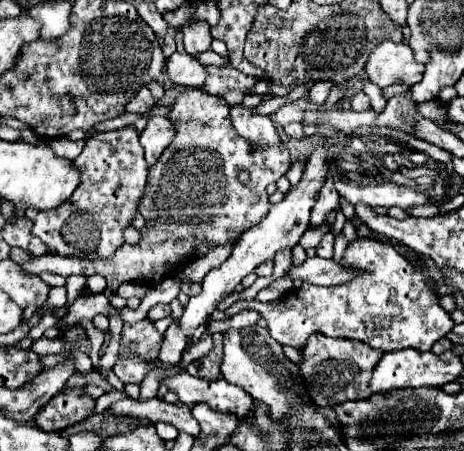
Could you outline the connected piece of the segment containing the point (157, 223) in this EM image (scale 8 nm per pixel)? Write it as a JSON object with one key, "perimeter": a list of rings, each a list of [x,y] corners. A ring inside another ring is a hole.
{"perimeter":[[[186,89],[176,97],[168,113],[176,137],[164,149],[160,161],[148,171],[146,191],[138,205],[142,217],[150,225],[150,229],[142,233],[142,241],[138,245],[124,243],[112,259],[104,261],[60,257],[50,253],[24,263],[24,271],[32,275],[50,271],[62,277],[102,275],[112,291],[126,281],[142,281],[152,285],[190,261],[200,243],[208,241],[212,247],[224,245],[262,221],[270,209],[266,187],[286,175],[292,161],[286,149],[254,153],[250,143],[232,129],[228,111],[230,109],[224,97],[208,95],[202,89]],[[240,169],[250,171],[248,185],[238,181]]]}

